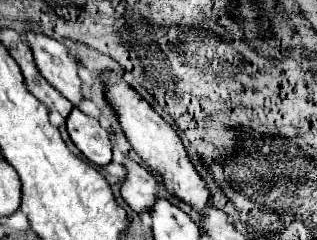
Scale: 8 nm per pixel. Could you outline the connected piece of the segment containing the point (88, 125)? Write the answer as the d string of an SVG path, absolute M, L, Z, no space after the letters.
M72 109L72 113L66 119L66 129L72 143L90 163L98 167L104 167L106 163L110 163L112 159L110 133L100 127L98 119L88 117L78 109Z

